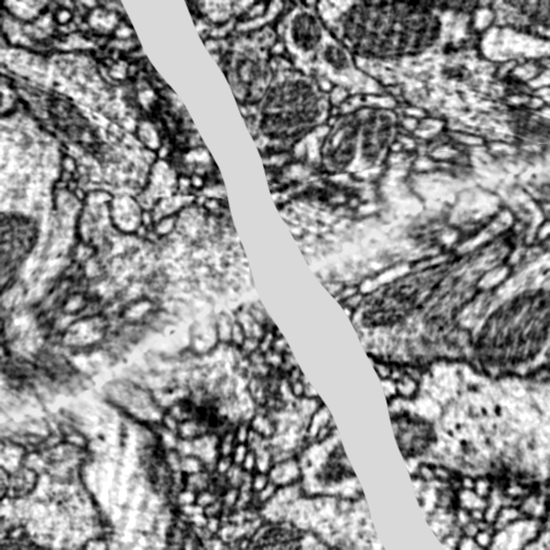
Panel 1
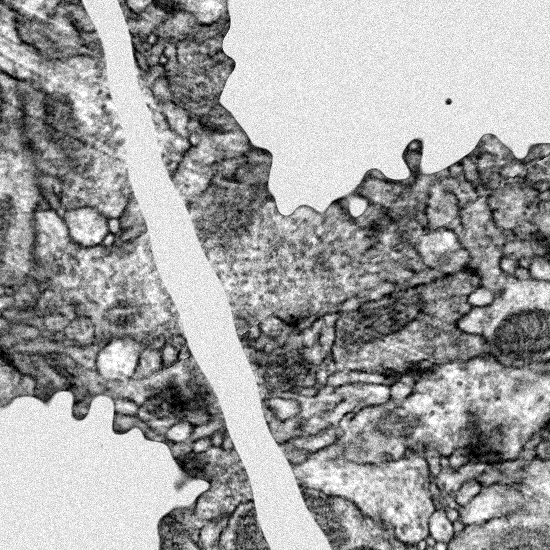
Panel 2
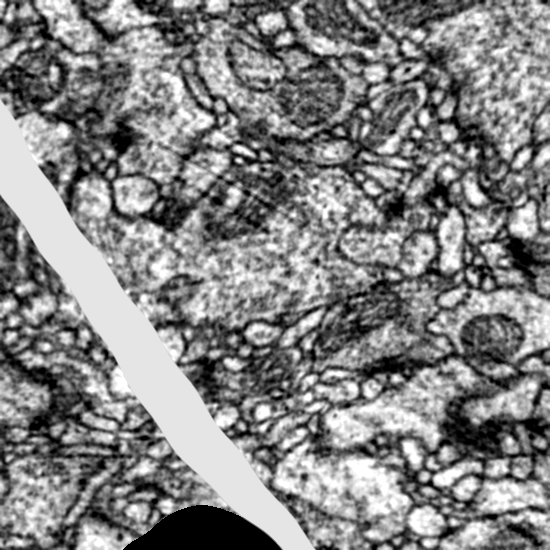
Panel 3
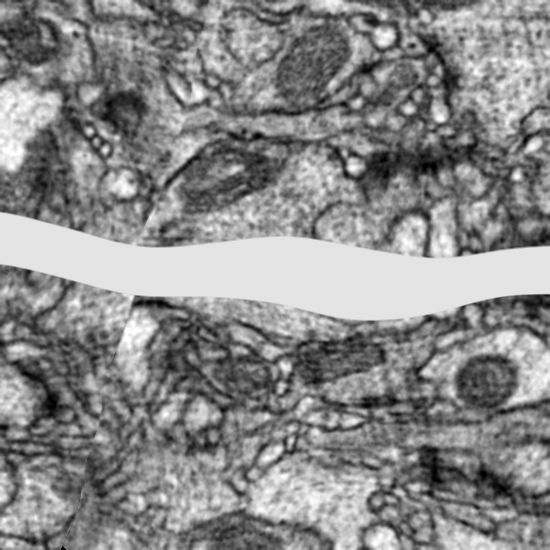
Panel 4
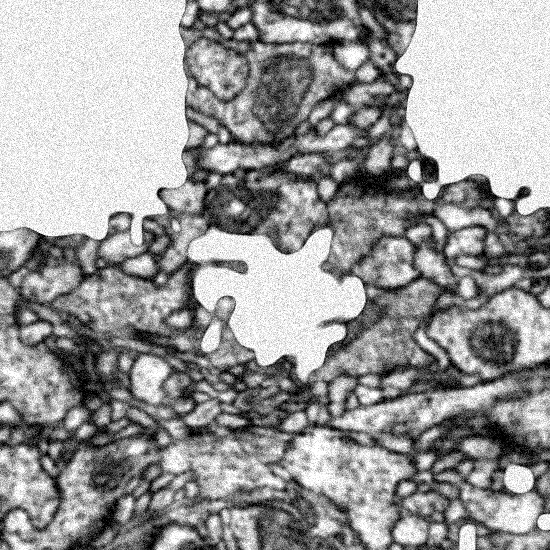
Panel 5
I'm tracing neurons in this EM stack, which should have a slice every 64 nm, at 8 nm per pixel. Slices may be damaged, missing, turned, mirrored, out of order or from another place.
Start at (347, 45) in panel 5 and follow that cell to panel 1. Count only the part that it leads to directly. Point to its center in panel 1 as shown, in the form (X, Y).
(340, 94)

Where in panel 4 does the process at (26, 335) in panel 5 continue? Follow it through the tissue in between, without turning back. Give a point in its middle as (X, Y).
(23, 350)

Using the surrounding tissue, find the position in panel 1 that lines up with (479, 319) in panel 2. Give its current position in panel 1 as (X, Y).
(475, 310)

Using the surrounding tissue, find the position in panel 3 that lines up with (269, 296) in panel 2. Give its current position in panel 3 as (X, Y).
(285, 279)

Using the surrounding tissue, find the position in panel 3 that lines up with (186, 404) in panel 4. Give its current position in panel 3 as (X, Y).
(217, 410)

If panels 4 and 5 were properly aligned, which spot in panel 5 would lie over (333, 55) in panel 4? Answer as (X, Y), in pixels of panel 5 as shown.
(302, 79)

